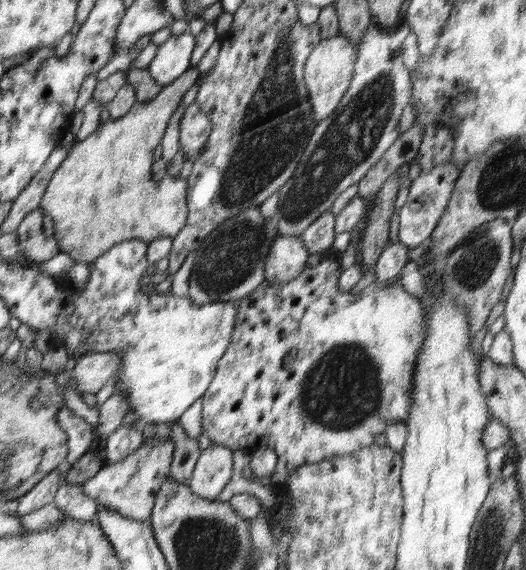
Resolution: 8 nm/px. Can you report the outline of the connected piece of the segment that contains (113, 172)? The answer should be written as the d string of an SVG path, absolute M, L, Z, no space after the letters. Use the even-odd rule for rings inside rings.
M189 68L176 80L165 85L152 100L134 104L124 116L114 121L108 120L105 124L102 123L96 132L92 132L92 135L84 140L77 141L72 147L64 162L60 164L56 172L53 172L52 180L39 204L43 216L50 216L51 222L54 222L52 236L57 240L59 253L68 254L75 263L90 264L103 256L104 252L110 251L115 244L123 243L125 240L140 239L150 242L159 236L174 238L186 226L186 216L190 214L190 209L186 208L186 202L188 202L186 200L186 180L168 178L167 174L160 182L152 182L150 166L154 162L152 152L160 144L160 140L163 140L162 136L165 136L164 130L167 130L166 126L168 126L170 116L175 114L182 96L199 80L200 74L198 68ZM64 214L66 214L66 222L70 214L70 228L59 230L58 222L64 220ZM76 214L80 214L78 224L82 224L82 228L72 228L72 222L74 222L72 218Z

